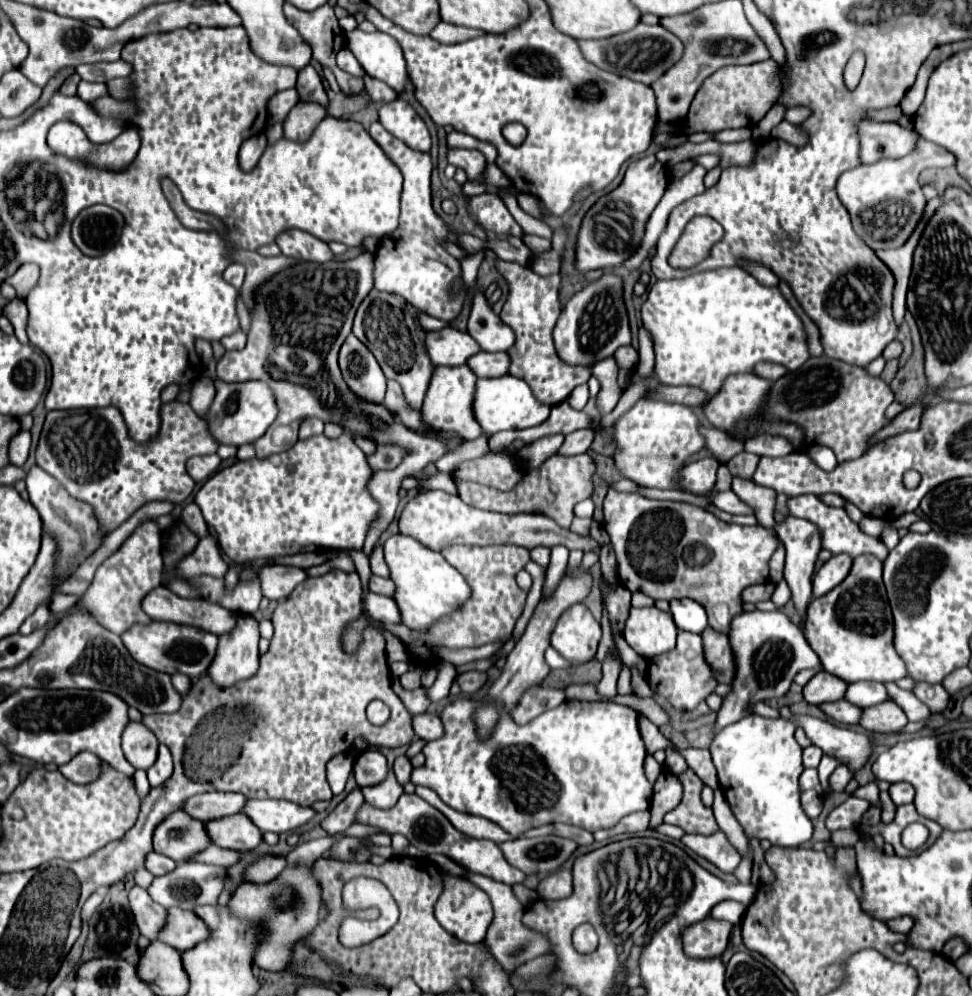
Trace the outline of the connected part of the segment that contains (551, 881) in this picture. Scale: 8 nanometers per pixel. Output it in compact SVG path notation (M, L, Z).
M562 869L540 881L536 889L540 899L566 899L572 893L572 873Z

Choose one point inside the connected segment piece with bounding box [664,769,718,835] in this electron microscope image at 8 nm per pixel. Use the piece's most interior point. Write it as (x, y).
(691, 815)

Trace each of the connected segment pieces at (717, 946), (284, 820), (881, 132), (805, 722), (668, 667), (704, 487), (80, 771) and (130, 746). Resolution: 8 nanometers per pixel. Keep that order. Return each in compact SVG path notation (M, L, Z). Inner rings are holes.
M706 917L704 921L690 925L682 939L684 939L684 953L692 959L716 959L724 953L730 937L730 925Z
M264 799L264 801L248 801L248 809L244 813L256 821L256 825L262 831L272 831L272 833L290 833L302 825L306 825L316 811L312 807L300 807L296 803L288 801L274 801L274 799Z
M866 119L860 123L860 159L872 163L880 157L903 157L914 153L918 139L920 135L914 129Z
M798 715L792 717L792 723L800 729L804 729L806 737L812 741L812 745L820 747L824 753L840 757L844 765L848 765L852 771L860 769L864 761L870 755L870 737L850 731L846 727L832 725L830 721L822 721L810 715Z
M678 631L678 645L662 655L656 655L648 661L646 683L656 697L664 697L678 711L694 711L708 695L718 687L718 679L704 657L702 637L688 631Z
M702 457L686 465L684 473L680 473L682 487L690 489L694 493L704 493L712 491L716 485L716 471L718 471L719 462L713 457Z
M84 751L84 753L76 755L70 763L62 765L60 773L66 779L78 783L78 785L86 785L86 783L92 783L92 781L96 781L100 777L100 773L102 773L102 761L94 753L86 753Z
M130 721L128 729L124 729L122 751L134 769L148 771L158 757L158 741L148 727Z

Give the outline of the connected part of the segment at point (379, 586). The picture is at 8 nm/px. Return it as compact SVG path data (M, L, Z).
M370 577L370 591L378 593L378 595L386 595L386 597L394 597L396 593L396 585L392 579L384 579L384 577Z

